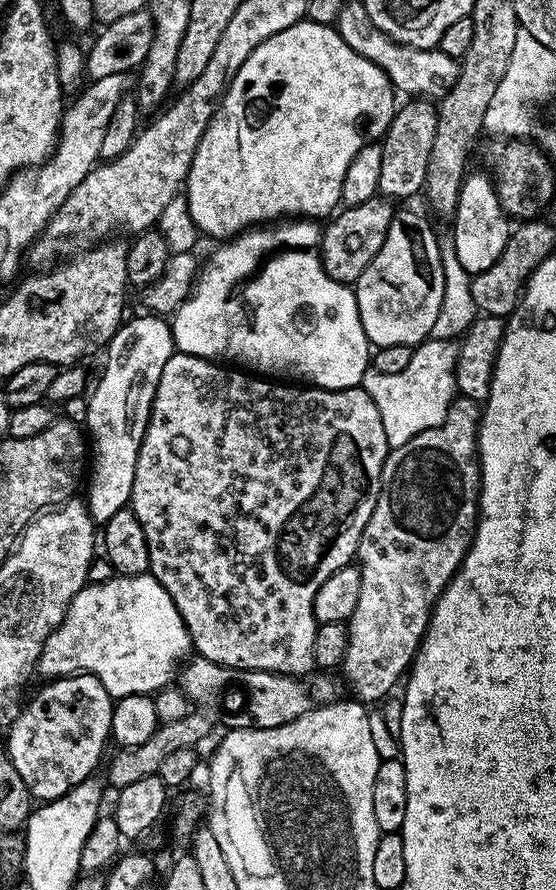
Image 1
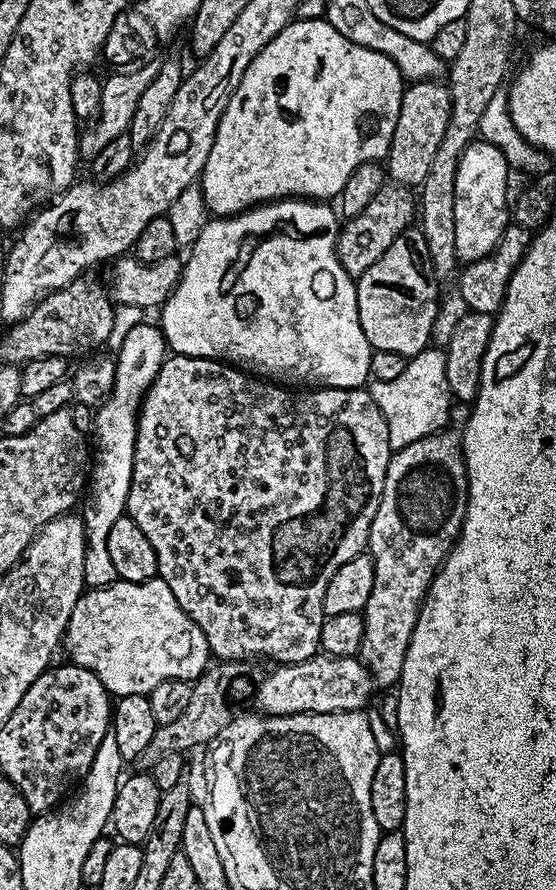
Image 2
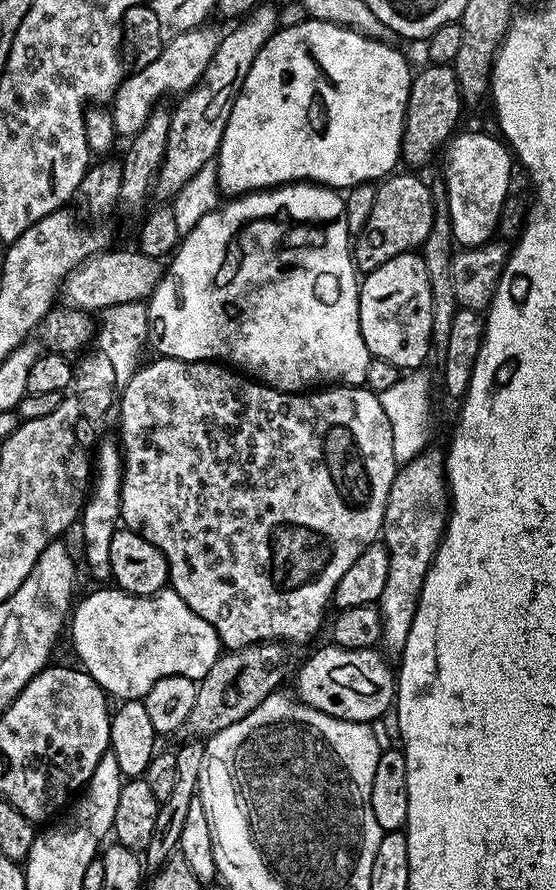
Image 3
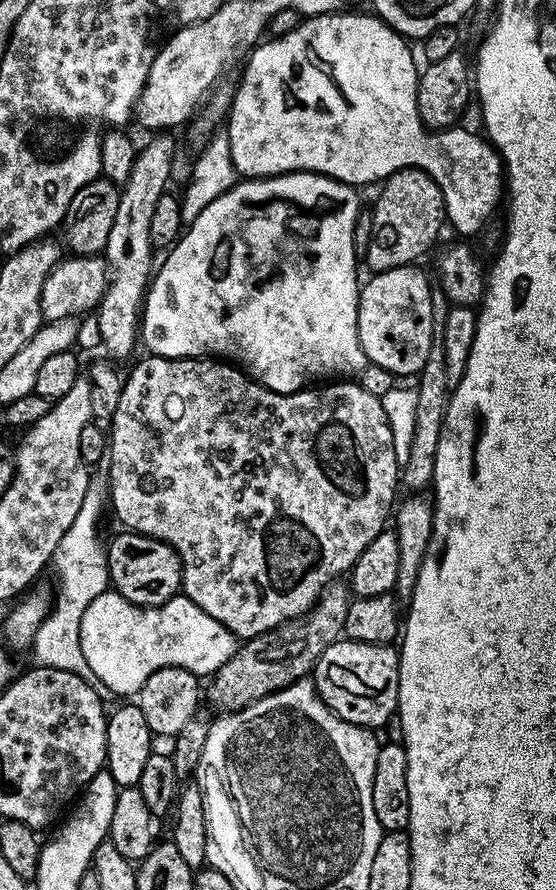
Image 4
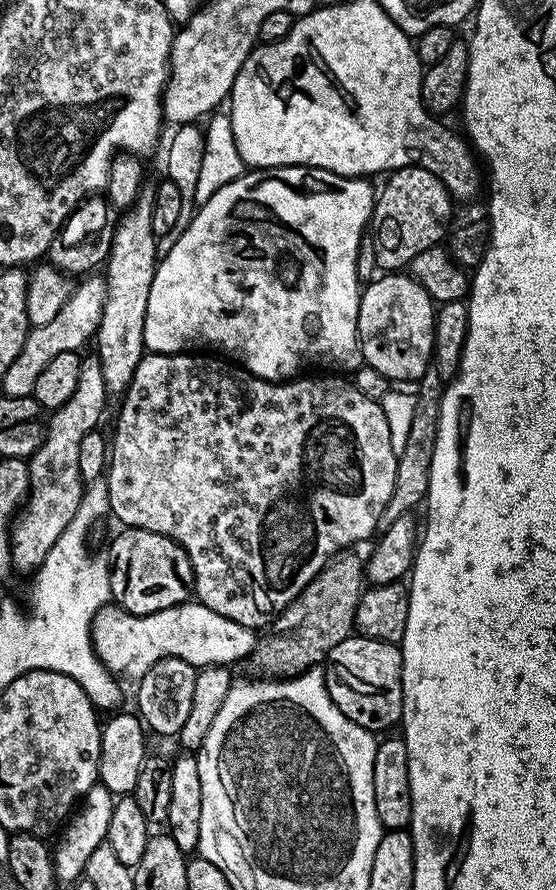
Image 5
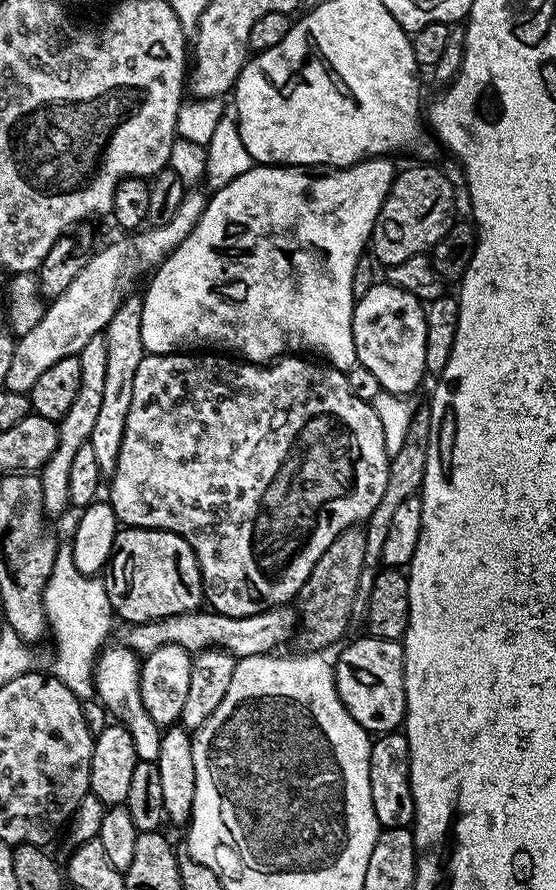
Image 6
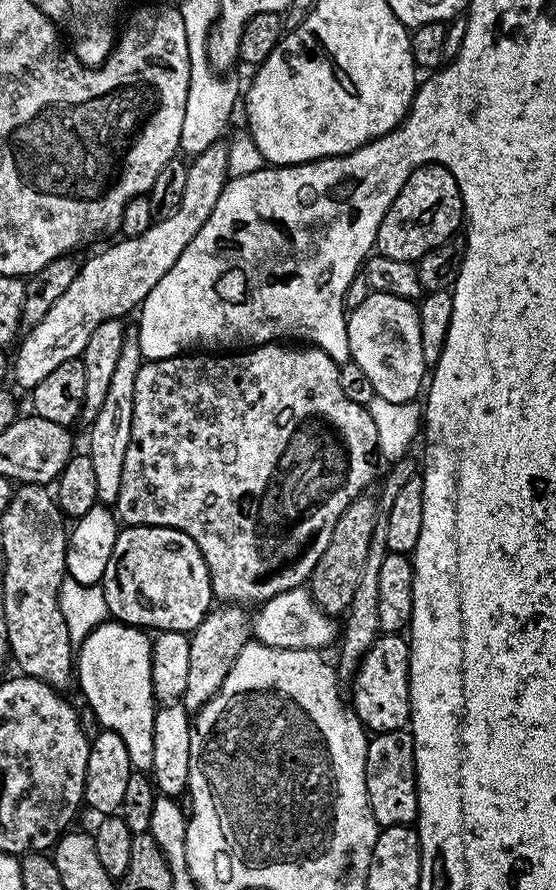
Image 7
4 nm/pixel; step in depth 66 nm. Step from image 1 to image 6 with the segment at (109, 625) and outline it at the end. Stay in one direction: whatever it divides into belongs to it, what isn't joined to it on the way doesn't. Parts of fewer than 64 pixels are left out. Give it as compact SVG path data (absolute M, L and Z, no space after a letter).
M291 607L272 608L257 616L223 616L211 610L197 610L178 614L161 620L151 620L145 624L133 624L127 630L123 643L137 654L147 654L158 650L158 646L173 644L182 646L190 653L203 652L205 648L219 646L223 651L232 653L237 658L245 656L263 656L277 651L279 644L293 639L298 628L298 616Z

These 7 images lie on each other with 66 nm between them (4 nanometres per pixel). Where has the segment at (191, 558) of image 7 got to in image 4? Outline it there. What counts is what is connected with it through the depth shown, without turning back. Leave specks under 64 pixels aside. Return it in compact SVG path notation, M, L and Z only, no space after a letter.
M121 531L121 536L116 536L107 545L108 554L108 579L111 587L120 593L132 604L139 604L145 608L153 608L155 604L165 604L169 598L177 595L180 584L180 559L176 552L168 544L161 540L155 540L149 536L143 536L137 532Z

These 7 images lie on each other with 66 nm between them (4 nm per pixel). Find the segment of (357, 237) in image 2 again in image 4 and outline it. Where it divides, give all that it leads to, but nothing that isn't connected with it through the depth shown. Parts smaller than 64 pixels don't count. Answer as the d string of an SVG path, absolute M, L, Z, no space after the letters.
M403 168L389 176L379 185L380 197L376 205L371 205L370 211L373 216L373 230L370 233L370 244L366 249L363 260L365 265L372 267L373 273L385 272L391 268L400 268L403 264L415 265L416 260L436 239L440 236L440 227L445 227L446 217L444 214L444 195L442 190L420 168Z

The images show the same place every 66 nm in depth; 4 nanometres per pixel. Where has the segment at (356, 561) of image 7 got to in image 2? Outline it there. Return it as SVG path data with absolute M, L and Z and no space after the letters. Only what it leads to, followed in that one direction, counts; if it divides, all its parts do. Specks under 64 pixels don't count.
M220 662L217 665L217 668L209 667L192 684L190 703L180 717L174 722L166 722L157 727L154 738L150 738L146 750L142 750L142 754L134 762L137 769L151 770L154 762L166 758L166 754L188 754L191 748L203 749L211 745L218 734L222 734L222 730L226 730L228 723L234 719L234 711L228 705L228 687L236 676L237 665L232 662Z

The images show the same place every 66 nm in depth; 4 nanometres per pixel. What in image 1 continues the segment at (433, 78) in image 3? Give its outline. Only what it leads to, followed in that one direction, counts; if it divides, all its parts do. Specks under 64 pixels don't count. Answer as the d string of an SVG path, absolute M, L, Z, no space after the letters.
M408 98L397 107L383 140L379 141L382 152L382 170L377 186L379 195L399 202L423 193L426 166L430 166L430 149L434 147L434 134L438 130L437 111L437 105L428 98Z

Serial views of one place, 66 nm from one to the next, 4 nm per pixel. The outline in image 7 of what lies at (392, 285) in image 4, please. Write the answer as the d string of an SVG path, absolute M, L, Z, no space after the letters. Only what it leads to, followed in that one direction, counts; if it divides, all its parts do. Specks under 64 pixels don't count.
M369 291L366 302L347 313L346 352L354 363L362 366L376 395L386 398L386 402L415 401L419 392L421 395L426 384L426 365L422 358L420 313L413 301Z

